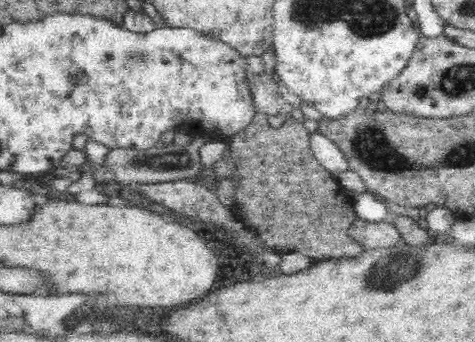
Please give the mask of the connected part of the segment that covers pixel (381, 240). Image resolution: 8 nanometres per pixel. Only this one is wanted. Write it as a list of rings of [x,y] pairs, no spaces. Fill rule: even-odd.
[[[356,218],[347,232],[358,245],[362,246],[363,251],[390,249],[401,240],[394,224],[390,224],[386,220],[368,223],[363,219]]]

